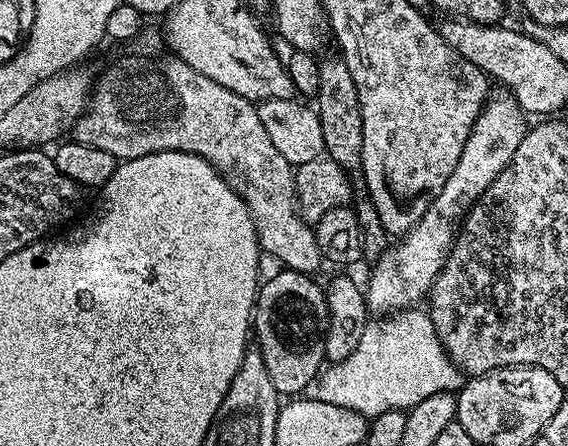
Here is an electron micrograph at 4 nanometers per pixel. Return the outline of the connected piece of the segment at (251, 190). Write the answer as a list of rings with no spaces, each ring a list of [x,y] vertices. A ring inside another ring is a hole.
[[[173,55],[165,56],[154,58],[122,57],[115,65],[108,66],[103,71],[102,78],[99,81],[97,78],[96,88],[93,90],[85,113],[72,126],[73,140],[84,143],[88,147],[100,147],[100,151],[108,151],[108,155],[118,158],[119,162],[140,159],[140,155],[152,155],[160,151],[180,151],[181,153],[200,155],[229,183],[230,189],[236,191],[236,195],[240,195],[240,199],[244,199],[246,210],[250,213],[252,223],[258,232],[258,244],[261,252],[263,254],[271,253],[279,261],[277,263],[279,266],[295,269],[301,273],[317,274],[317,269],[324,265],[324,258],[320,247],[316,243],[316,235],[311,222],[305,221],[298,213],[298,200],[296,199],[296,187],[294,186],[295,166],[290,165],[288,159],[284,159],[284,155],[280,155],[280,151],[276,151],[275,145],[272,144],[272,139],[268,139],[268,131],[264,131],[264,123],[260,123],[258,105],[253,101],[244,99],[240,95],[236,95],[236,91],[228,91],[228,87],[220,87],[220,83],[208,79],[208,75],[200,75],[200,71],[192,71],[192,67],[188,67],[188,63],[184,63],[178,57]]]

